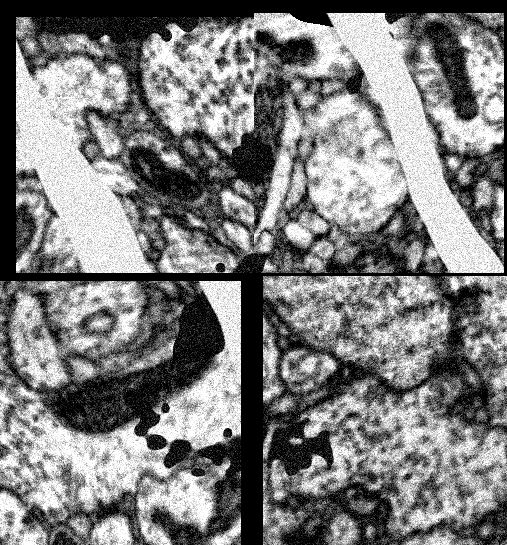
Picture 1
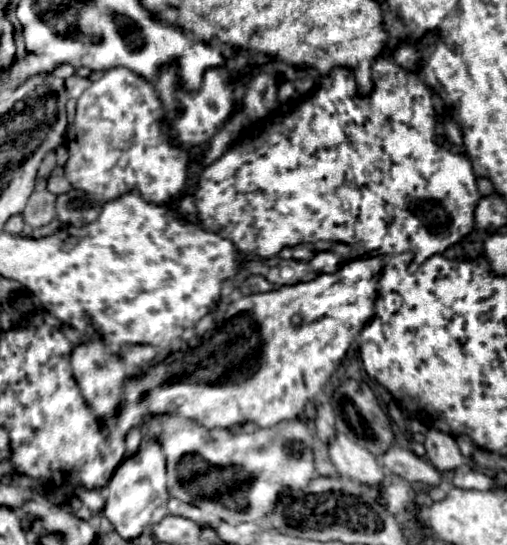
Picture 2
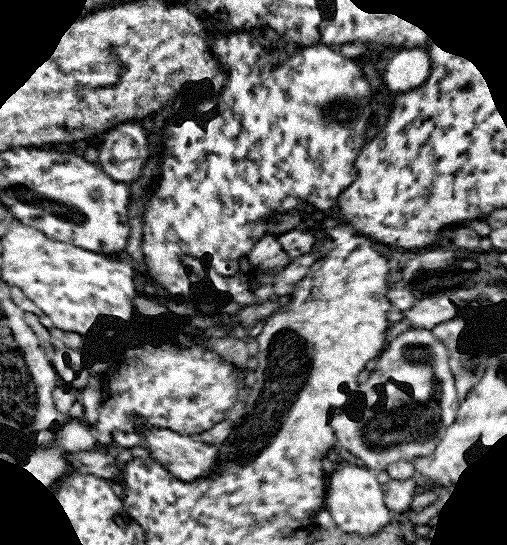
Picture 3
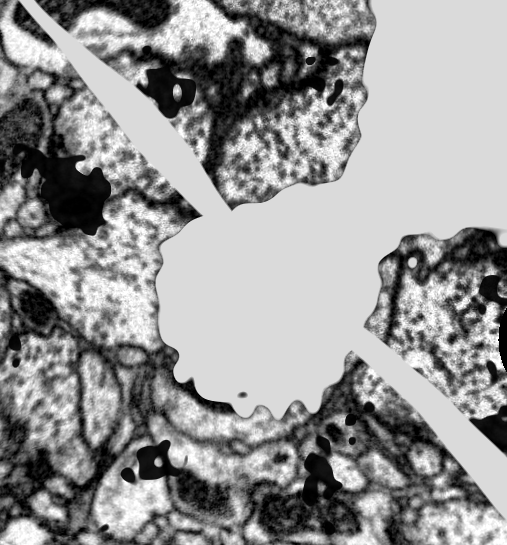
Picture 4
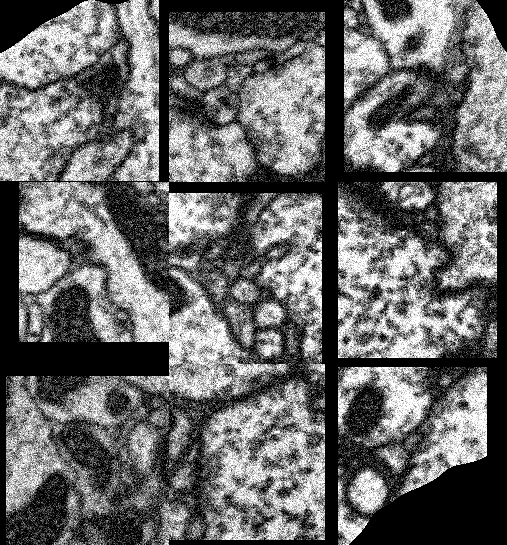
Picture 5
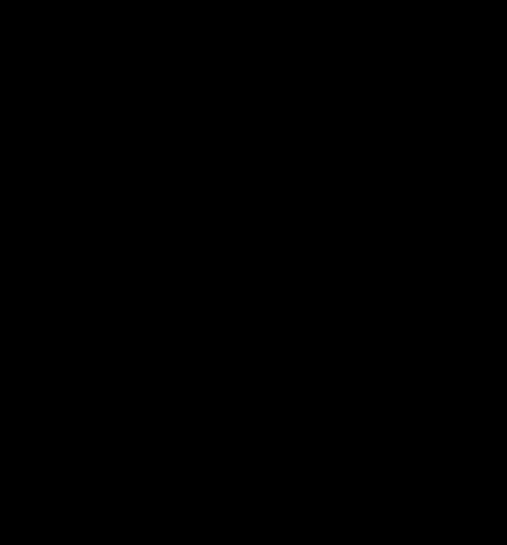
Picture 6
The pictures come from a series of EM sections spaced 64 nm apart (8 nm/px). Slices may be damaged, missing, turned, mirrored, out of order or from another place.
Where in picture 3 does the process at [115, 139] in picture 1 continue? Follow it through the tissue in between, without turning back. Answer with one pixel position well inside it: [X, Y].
[403, 299]

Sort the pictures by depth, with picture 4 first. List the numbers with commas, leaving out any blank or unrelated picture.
4, 2, 5, 3, 1

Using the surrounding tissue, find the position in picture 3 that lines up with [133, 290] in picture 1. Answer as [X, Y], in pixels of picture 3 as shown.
[192, 366]

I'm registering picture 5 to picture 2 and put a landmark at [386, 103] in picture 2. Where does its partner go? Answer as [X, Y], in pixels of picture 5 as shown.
[451, 302]

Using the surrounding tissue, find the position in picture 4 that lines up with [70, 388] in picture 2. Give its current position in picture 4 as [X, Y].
[71, 383]

